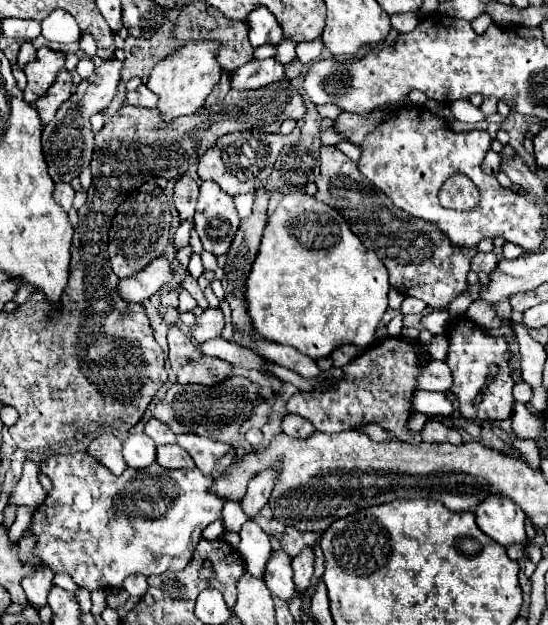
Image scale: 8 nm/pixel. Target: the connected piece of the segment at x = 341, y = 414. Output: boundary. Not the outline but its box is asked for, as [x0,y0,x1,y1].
[288,337,420,443]

